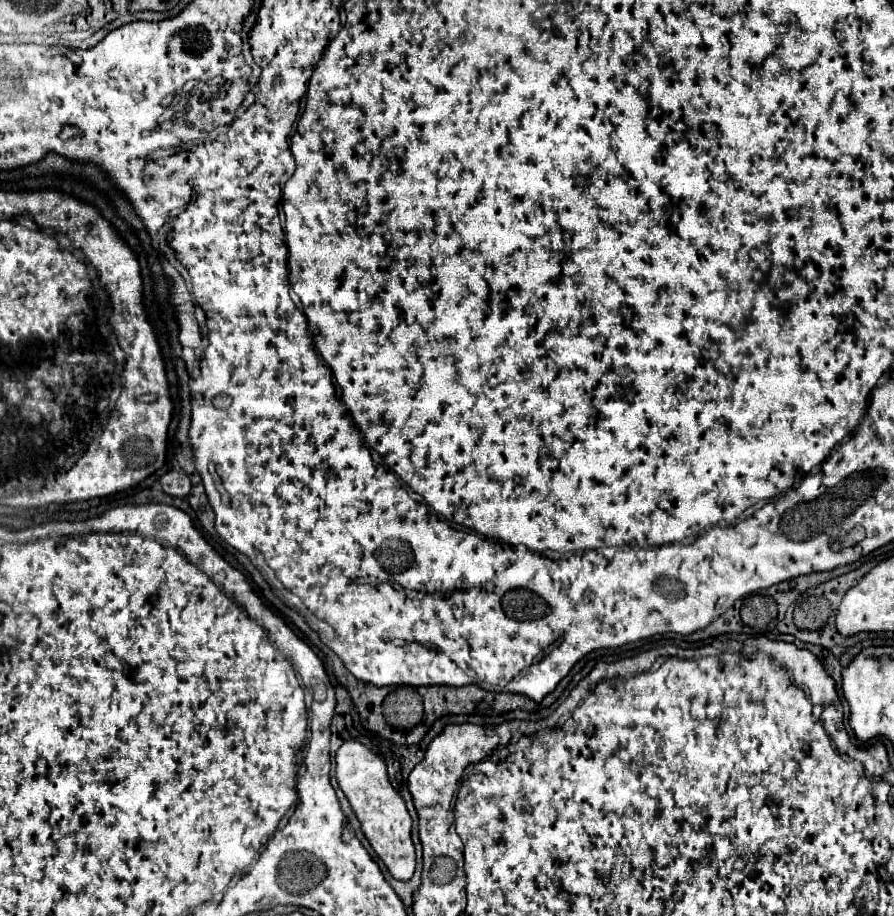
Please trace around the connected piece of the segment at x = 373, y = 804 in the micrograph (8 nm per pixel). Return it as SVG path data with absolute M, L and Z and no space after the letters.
M346 741L336 751L336 779L338 779L340 789L348 797L352 811L356 813L362 825L362 831L368 843L372 845L374 853L378 853L378 857L384 861L384 865L388 867L394 879L408 881L416 867L414 845L410 839L412 819L406 811L404 799L396 793L396 789L388 781L384 761L366 745L358 741Z

